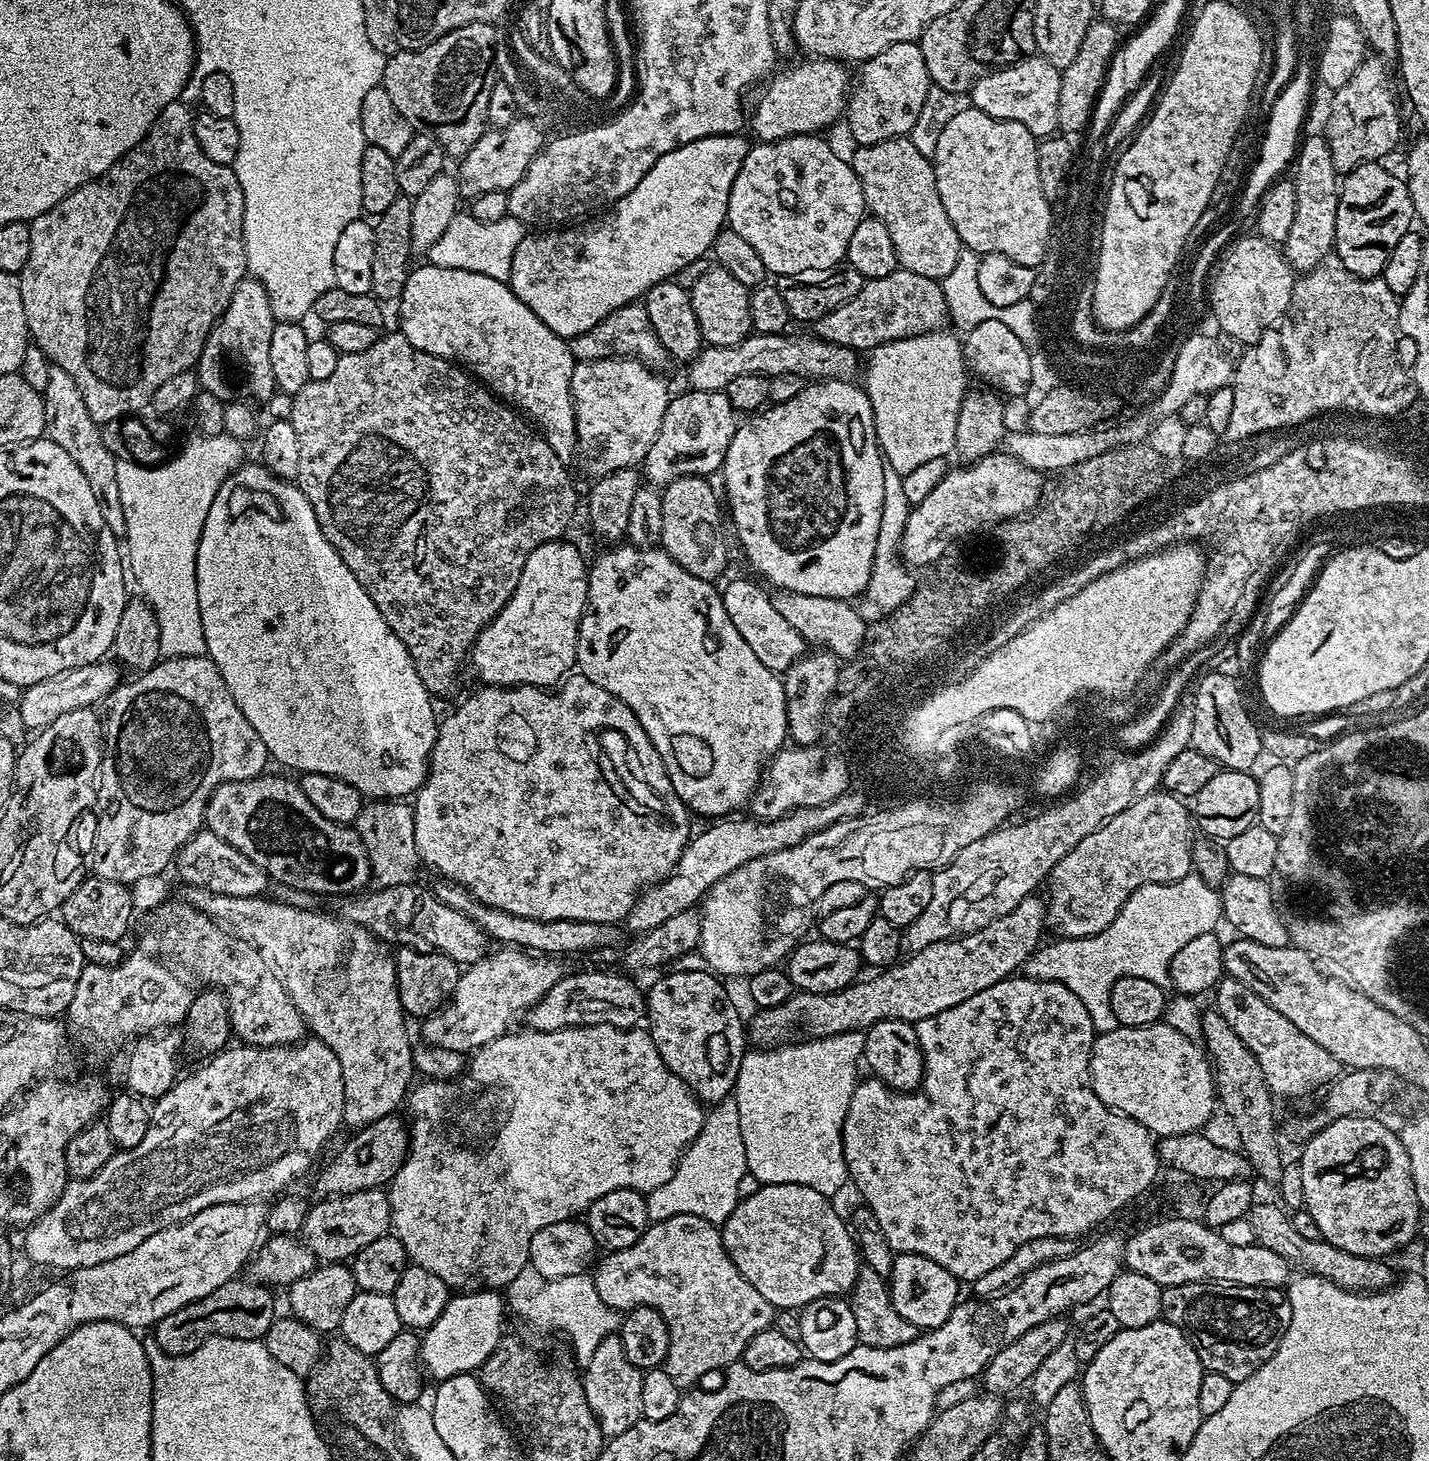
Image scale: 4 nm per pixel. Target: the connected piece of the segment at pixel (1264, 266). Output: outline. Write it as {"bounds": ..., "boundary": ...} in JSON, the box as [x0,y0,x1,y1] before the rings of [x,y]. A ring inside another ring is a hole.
{"bounds":[1206,234,1297,346],"boundary":[[[1255,234],[1246,235],[1236,236],[1220,253],[1206,288],[1210,312],[1212,308],[1221,330],[1241,340],[1244,346],[1256,343],[1256,339],[1284,315],[1292,303],[1292,288],[1297,282],[1288,259],[1277,245]]]}

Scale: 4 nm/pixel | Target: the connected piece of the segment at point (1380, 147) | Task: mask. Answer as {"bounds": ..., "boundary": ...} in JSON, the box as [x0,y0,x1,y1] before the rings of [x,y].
{"bounds":[1322,55,1400,174],"boundary":[[[1369,55],[1358,66],[1354,78],[1331,93],[1328,125],[1322,129],[1322,135],[1330,146],[1330,158],[1334,158],[1337,173],[1347,174],[1360,164],[1383,161],[1383,156],[1394,151],[1400,140],[1400,108],[1396,105],[1392,76],[1384,64],[1387,63],[1381,57]]]}

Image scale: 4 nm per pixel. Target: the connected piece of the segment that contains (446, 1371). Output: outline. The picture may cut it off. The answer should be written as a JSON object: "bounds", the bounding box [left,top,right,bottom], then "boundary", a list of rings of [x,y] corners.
{"bounds":[420,1290,506,1382],"boundary":[[[481,1290],[453,1295],[446,1310],[438,1314],[438,1322],[431,1324],[423,1333],[420,1341],[423,1371],[431,1379],[433,1376],[436,1382],[463,1372],[475,1373],[502,1343],[500,1335],[504,1332],[504,1312],[506,1300],[499,1291]]]}

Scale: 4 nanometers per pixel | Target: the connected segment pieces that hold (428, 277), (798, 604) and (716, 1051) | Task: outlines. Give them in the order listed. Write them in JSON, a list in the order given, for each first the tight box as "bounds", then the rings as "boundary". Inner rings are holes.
[{"bounds":[398,262,578,461],"boundary":[[[427,262],[421,264],[421,268],[413,267],[409,271],[408,281],[398,301],[399,331],[418,350],[455,361],[513,409],[527,414],[554,454],[558,454],[562,461],[571,461],[571,456],[575,457],[578,452],[576,415],[572,405],[572,371],[578,362],[568,349],[568,340],[554,334],[550,326],[543,324],[534,310],[516,297],[503,279],[486,278],[486,274],[474,274],[470,270],[439,268]]]},{"bounds":[771,590,866,662],"boundary":[[[783,590],[773,591],[771,597],[774,610],[778,610],[784,621],[794,626],[794,630],[798,630],[798,634],[809,645],[834,653],[841,662],[852,660],[863,649],[866,626],[864,628],[863,618],[851,608],[853,605],[849,601]]]},{"bounds":[646,971,746,1106],"boundary":[[[711,971],[704,972],[672,972],[664,976],[646,992],[646,1031],[652,1035],[652,1041],[658,1046],[658,1054],[662,1062],[682,1082],[686,1082],[689,1090],[697,1100],[705,1105],[713,1106],[720,1100],[733,1095],[733,1088],[738,1078],[739,1066],[746,1053],[746,1020],[740,1017],[734,1001],[728,992],[719,984]]]}]

